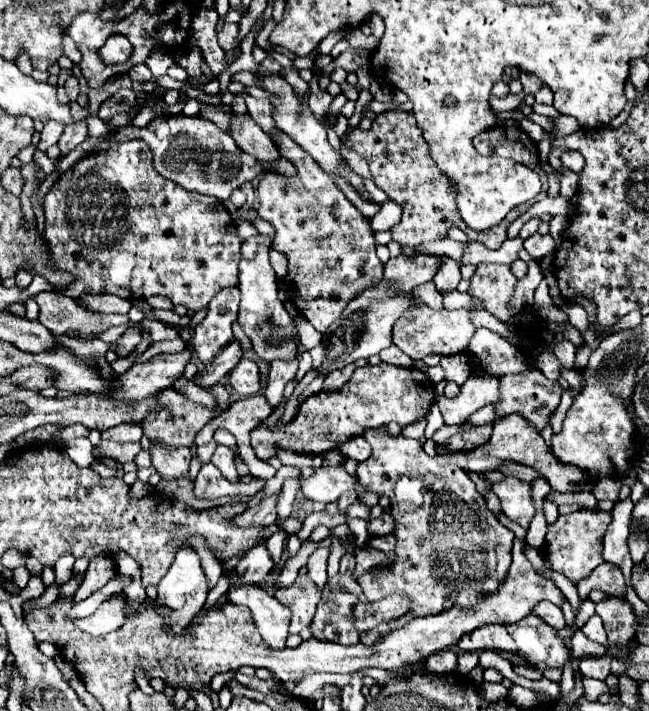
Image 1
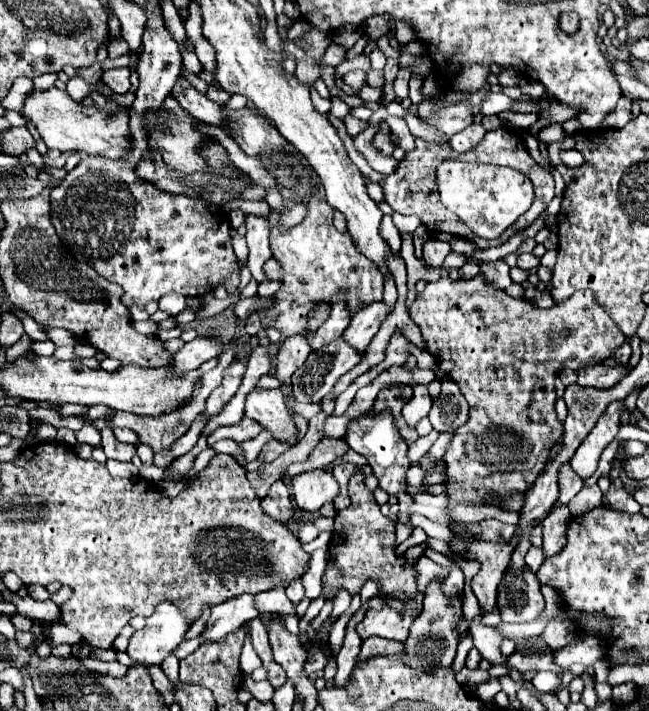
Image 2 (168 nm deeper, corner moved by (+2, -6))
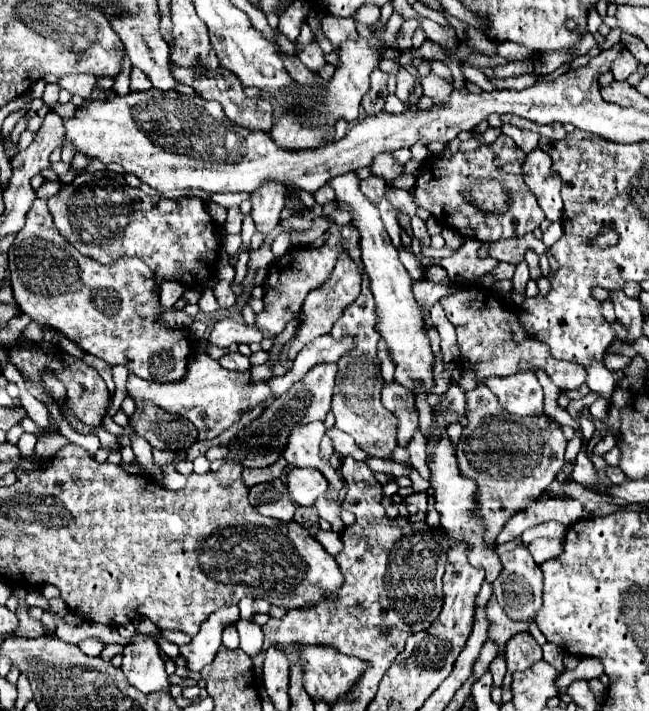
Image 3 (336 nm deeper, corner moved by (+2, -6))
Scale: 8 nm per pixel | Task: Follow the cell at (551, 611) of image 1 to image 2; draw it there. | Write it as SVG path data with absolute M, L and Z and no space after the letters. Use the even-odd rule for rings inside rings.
M527 565L521 573L507 571L497 589L497 607L501 619L509 623L525 623L539 617L545 599L541 595L539 579Z

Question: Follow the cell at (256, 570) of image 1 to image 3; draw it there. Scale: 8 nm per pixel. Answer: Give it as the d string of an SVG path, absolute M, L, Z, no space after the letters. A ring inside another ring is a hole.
M221 607L215 611L215 615L211 615L211 619L207 619L207 623L203 623L191 643L181 647L181 655L187 659L189 671L201 671L207 663L213 661L221 645L223 629L239 618L239 607Z

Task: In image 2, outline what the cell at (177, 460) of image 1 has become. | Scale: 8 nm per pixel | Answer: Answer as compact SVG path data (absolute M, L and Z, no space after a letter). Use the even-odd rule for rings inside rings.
M199 397L199 407L179 409L169 415L159 415L155 419L151 419L151 417L143 419L141 415L115 411L111 415L111 419L107 419L107 425L109 427L129 427L131 431L137 433L139 441L147 443L157 453L161 449L171 447L175 439L179 439L183 433L187 433L193 419L203 409L205 409L205 397Z

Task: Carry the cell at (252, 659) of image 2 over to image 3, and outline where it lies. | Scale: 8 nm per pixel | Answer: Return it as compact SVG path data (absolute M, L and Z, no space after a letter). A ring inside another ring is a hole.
M239 619L237 629L239 629L239 641L241 641L239 647L249 657L257 657L263 651L263 631L261 631L261 627L253 621Z

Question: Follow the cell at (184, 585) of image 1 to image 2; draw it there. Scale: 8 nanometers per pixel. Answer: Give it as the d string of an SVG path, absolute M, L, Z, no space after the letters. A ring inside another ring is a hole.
M161 603L161 607L147 619L147 625L133 633L127 655L141 667L161 665L163 659L183 641L187 629L183 613L171 603Z

